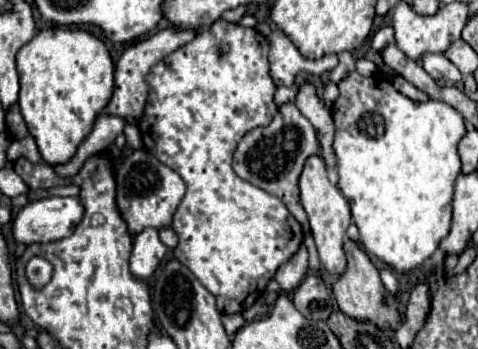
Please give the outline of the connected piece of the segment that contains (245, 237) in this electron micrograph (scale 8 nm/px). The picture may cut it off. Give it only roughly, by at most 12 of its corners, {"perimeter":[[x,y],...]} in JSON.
{"perimeter":[[217,20],[147,74],[181,174],[175,258],[241,314],[303,244],[233,150],[277,112],[269,42]]}

